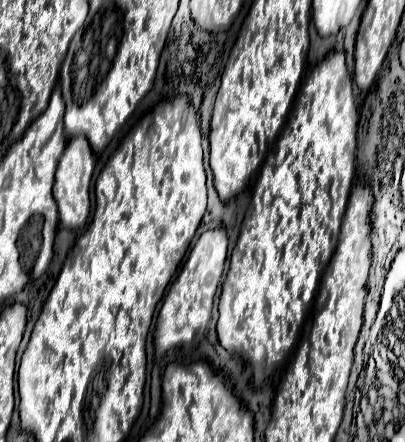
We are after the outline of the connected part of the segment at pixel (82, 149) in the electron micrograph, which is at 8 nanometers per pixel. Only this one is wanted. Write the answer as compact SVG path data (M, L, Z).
M77 136L73 138L61 160L59 160L59 168L55 174L55 186L53 186L53 196L57 200L59 206L59 220L61 226L75 230L87 224L89 212L91 212L91 198L89 198L89 186L91 186L91 176L93 176L93 168L95 168L95 160L93 160L93 152L89 148L89 142L85 140L85 136Z

